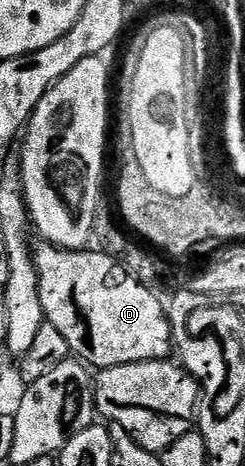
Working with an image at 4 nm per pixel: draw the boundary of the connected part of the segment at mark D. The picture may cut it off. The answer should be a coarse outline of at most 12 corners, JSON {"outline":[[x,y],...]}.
{"outline":[[33,248],[46,322],[94,369],[166,359],[170,316],[97,249]]}

